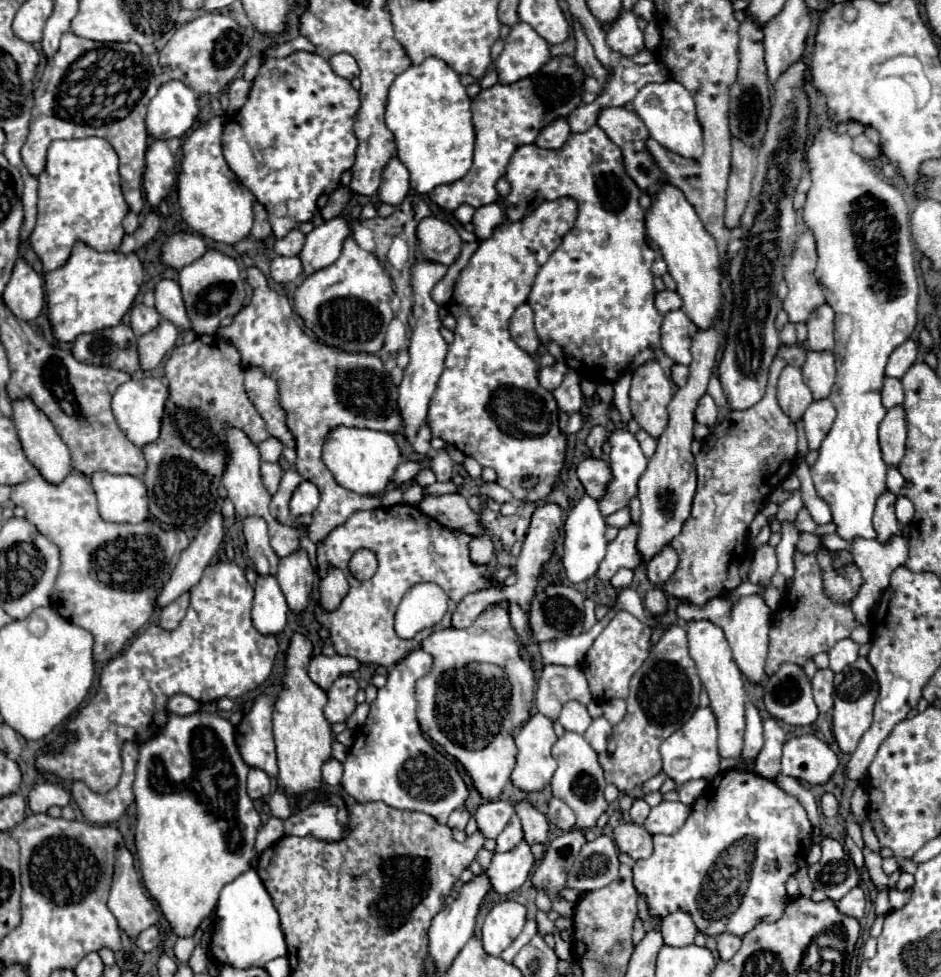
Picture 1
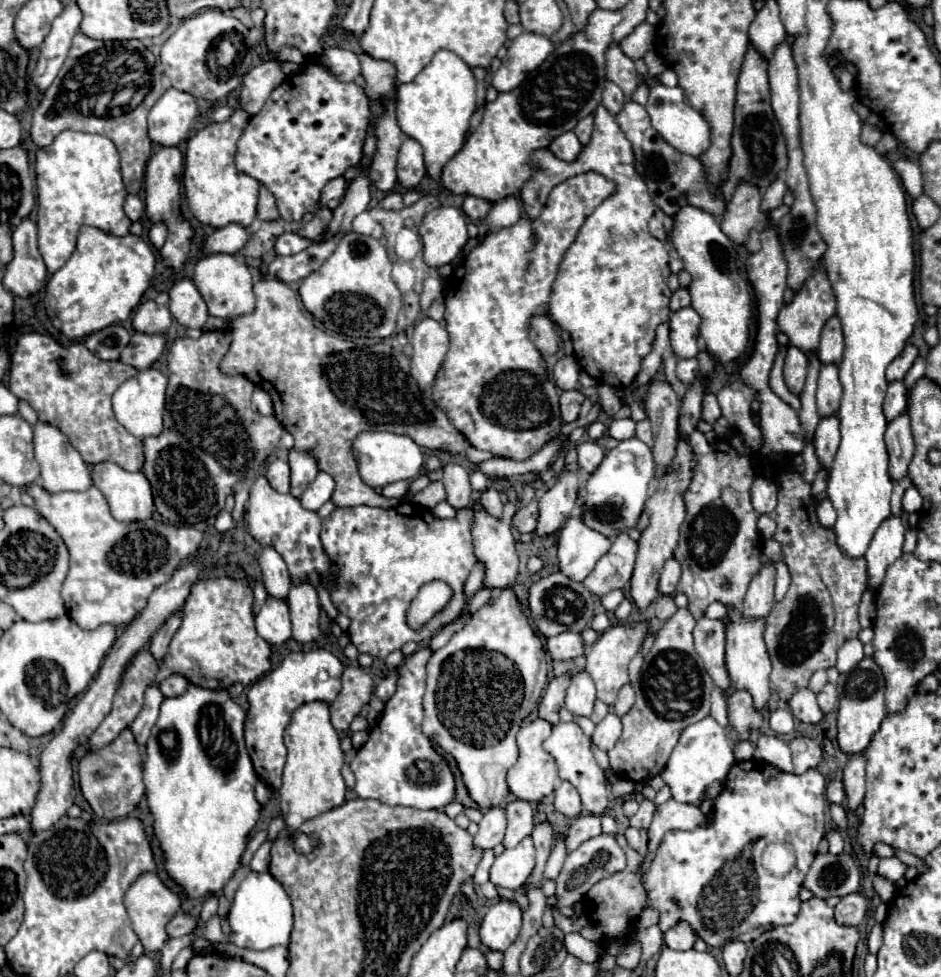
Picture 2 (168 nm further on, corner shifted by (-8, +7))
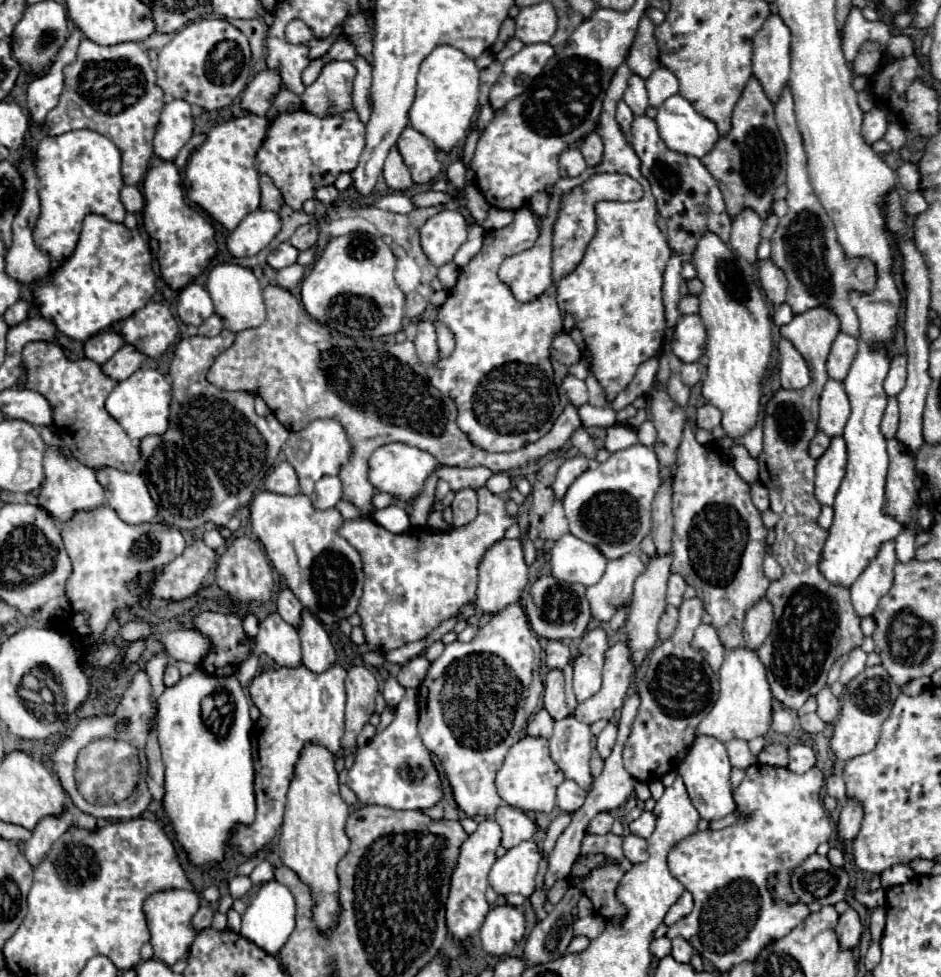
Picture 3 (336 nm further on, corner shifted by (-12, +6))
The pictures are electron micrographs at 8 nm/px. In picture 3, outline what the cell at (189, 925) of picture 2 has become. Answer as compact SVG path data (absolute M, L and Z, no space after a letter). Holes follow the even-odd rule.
M198 908L198 912L196 912L194 918L192 918L192 928L194 928L196 932L206 930L206 928L210 926L210 922L212 922L212 914L214 914L212 908Z

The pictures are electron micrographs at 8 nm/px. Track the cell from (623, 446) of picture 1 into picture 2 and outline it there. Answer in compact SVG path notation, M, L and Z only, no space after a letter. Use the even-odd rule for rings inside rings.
M636 437L620 441L616 449L606 453L602 463L596 467L594 473L590 473L590 477L584 483L582 507L584 523L594 531L600 531L610 541L618 533L628 533L630 529L634 529L648 499L652 477L654 477L652 449Z

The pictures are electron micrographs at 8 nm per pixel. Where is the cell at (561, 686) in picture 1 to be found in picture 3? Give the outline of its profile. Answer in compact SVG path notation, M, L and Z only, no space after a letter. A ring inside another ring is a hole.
M542 708L534 714L534 718L530 720L528 724L528 734L530 736L544 736L544 738L550 738L552 736L552 724L554 720L550 718L550 714Z

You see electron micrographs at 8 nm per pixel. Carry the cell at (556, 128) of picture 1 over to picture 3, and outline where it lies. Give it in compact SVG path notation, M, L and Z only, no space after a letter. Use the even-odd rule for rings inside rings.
M568 148L560 154L560 174L562 176L578 176L586 168L584 156L578 148Z

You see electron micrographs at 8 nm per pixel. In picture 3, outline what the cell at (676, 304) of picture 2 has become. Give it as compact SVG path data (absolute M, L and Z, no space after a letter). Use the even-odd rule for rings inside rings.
M688 294L688 296L684 296L684 298L680 300L680 304L678 304L678 310L680 310L682 314L696 314L696 312L698 312L698 306L700 306L700 302L698 302L698 296L692 296L692 294Z

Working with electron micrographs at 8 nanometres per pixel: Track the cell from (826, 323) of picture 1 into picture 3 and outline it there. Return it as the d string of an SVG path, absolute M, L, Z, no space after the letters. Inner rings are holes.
M840 332L836 336L832 348L830 348L828 362L826 362L830 378L842 382L846 378L846 374L848 374L848 368L850 368L854 356L856 356L856 338L850 336L850 334Z

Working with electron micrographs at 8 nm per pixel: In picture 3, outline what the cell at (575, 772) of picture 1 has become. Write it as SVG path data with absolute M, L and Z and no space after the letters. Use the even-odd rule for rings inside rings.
M566 716L554 722L554 734L550 738L550 756L564 772L568 780L574 780L580 788L592 788L590 772L590 726Z

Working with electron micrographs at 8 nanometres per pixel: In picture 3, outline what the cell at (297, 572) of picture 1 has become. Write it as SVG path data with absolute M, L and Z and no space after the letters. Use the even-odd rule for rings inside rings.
M302 610L298 634L302 640L302 662L306 668L312 672L324 672L336 662L336 652L330 638L310 610Z

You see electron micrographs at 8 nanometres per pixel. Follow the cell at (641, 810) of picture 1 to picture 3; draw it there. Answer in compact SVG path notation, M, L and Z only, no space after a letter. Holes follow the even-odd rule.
M642 812L640 818L636 818L634 822L630 822L630 832L636 834L636 836L642 836L642 838L650 838L650 834L654 832L654 824L656 824L656 818L652 812Z

